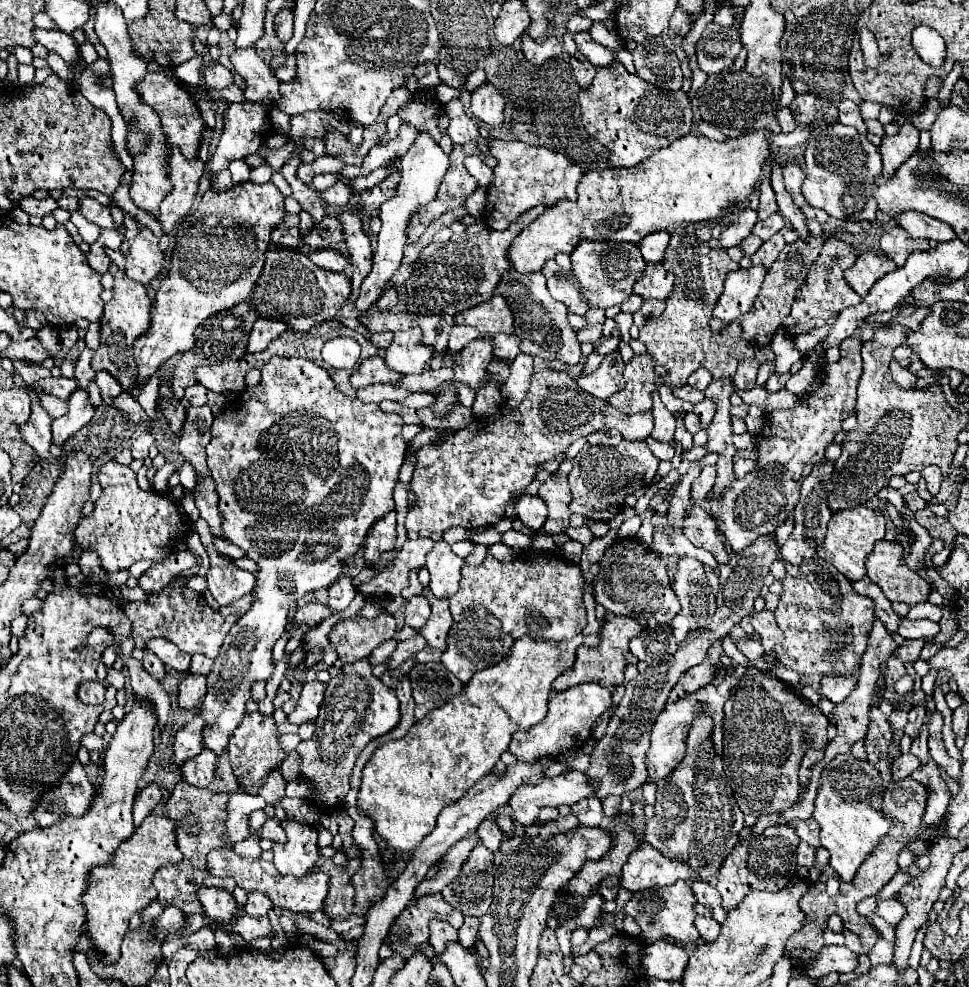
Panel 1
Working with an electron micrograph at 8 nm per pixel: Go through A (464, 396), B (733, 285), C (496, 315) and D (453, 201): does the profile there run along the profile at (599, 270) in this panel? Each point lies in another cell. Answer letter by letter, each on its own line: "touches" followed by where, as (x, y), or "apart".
A: apart
B: apart
C: apart
D: apart

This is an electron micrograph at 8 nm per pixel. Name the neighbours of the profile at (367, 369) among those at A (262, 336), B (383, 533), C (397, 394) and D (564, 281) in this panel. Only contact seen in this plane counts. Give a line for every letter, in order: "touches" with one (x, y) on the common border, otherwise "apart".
A: apart
B: apart
C: touches (375, 384)
D: apart

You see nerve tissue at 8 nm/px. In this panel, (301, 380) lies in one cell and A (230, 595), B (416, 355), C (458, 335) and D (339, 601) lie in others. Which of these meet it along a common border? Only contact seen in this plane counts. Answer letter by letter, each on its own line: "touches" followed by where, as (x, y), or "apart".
A: touches (254, 583)
B: apart
C: apart
D: touches (335, 580)

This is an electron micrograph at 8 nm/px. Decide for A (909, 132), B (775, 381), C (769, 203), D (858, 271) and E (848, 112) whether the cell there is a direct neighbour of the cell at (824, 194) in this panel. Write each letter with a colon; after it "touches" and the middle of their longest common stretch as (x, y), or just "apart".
A: touches (881, 160)
B: apart
C: apart
D: apart
E: touches (851, 126)

